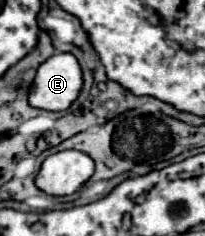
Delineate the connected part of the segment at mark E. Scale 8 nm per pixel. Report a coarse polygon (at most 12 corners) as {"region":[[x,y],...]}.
{"region":[[73,54],[45,60],[29,90],[33,108],[61,112],[79,96]]}

